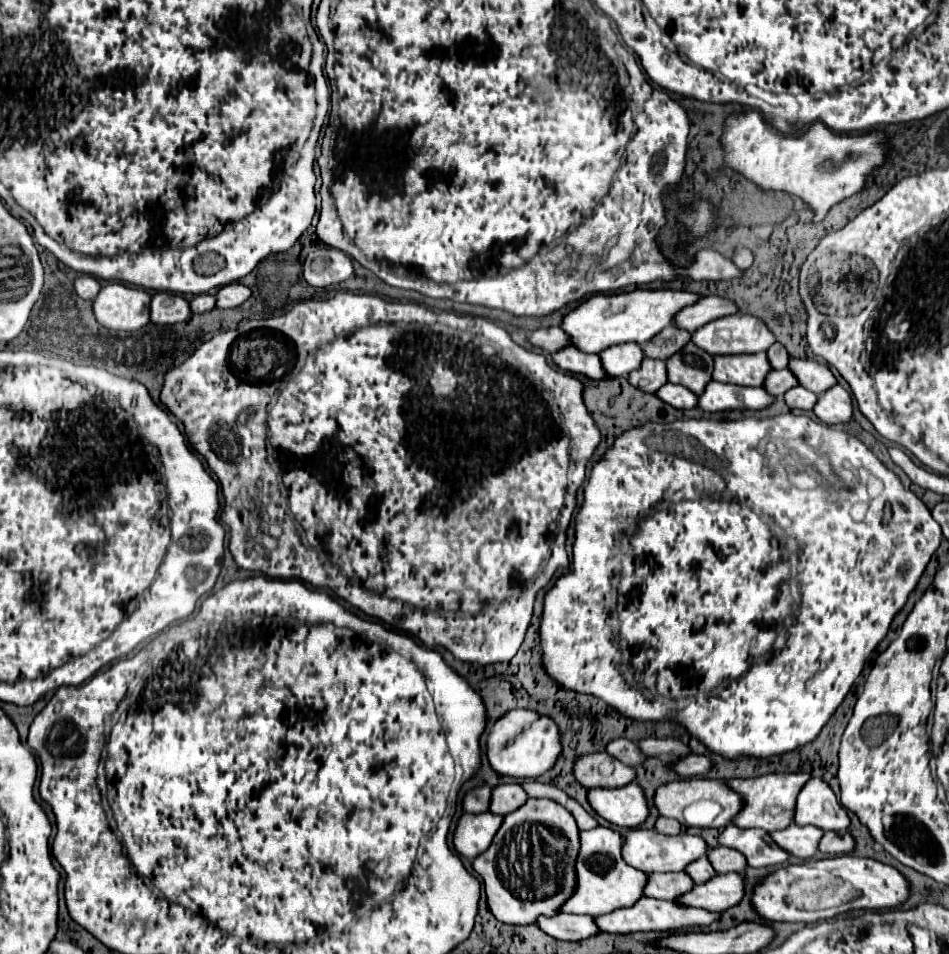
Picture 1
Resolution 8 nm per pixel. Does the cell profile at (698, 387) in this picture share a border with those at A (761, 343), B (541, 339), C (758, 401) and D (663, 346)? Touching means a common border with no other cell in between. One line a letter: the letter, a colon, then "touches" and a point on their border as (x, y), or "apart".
A: touches (701, 348)
B: apart
C: touches (705, 387)
D: touches (678, 350)

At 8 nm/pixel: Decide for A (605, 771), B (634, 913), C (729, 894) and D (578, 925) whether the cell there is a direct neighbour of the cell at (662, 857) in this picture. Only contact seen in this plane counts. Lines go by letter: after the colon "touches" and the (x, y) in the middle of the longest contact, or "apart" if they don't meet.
A: apart
B: apart
C: apart
D: apart

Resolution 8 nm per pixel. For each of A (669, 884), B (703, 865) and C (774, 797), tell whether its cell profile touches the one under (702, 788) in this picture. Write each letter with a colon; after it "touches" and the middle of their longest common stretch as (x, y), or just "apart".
A: apart
B: apart
C: touches (741, 797)

